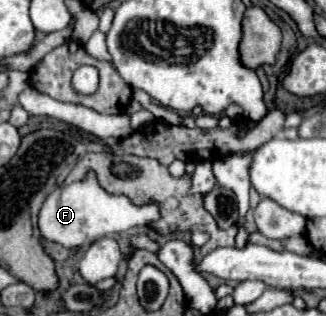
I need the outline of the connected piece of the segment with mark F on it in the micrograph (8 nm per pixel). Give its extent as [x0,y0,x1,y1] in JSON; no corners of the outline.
[39,174,159,248]

